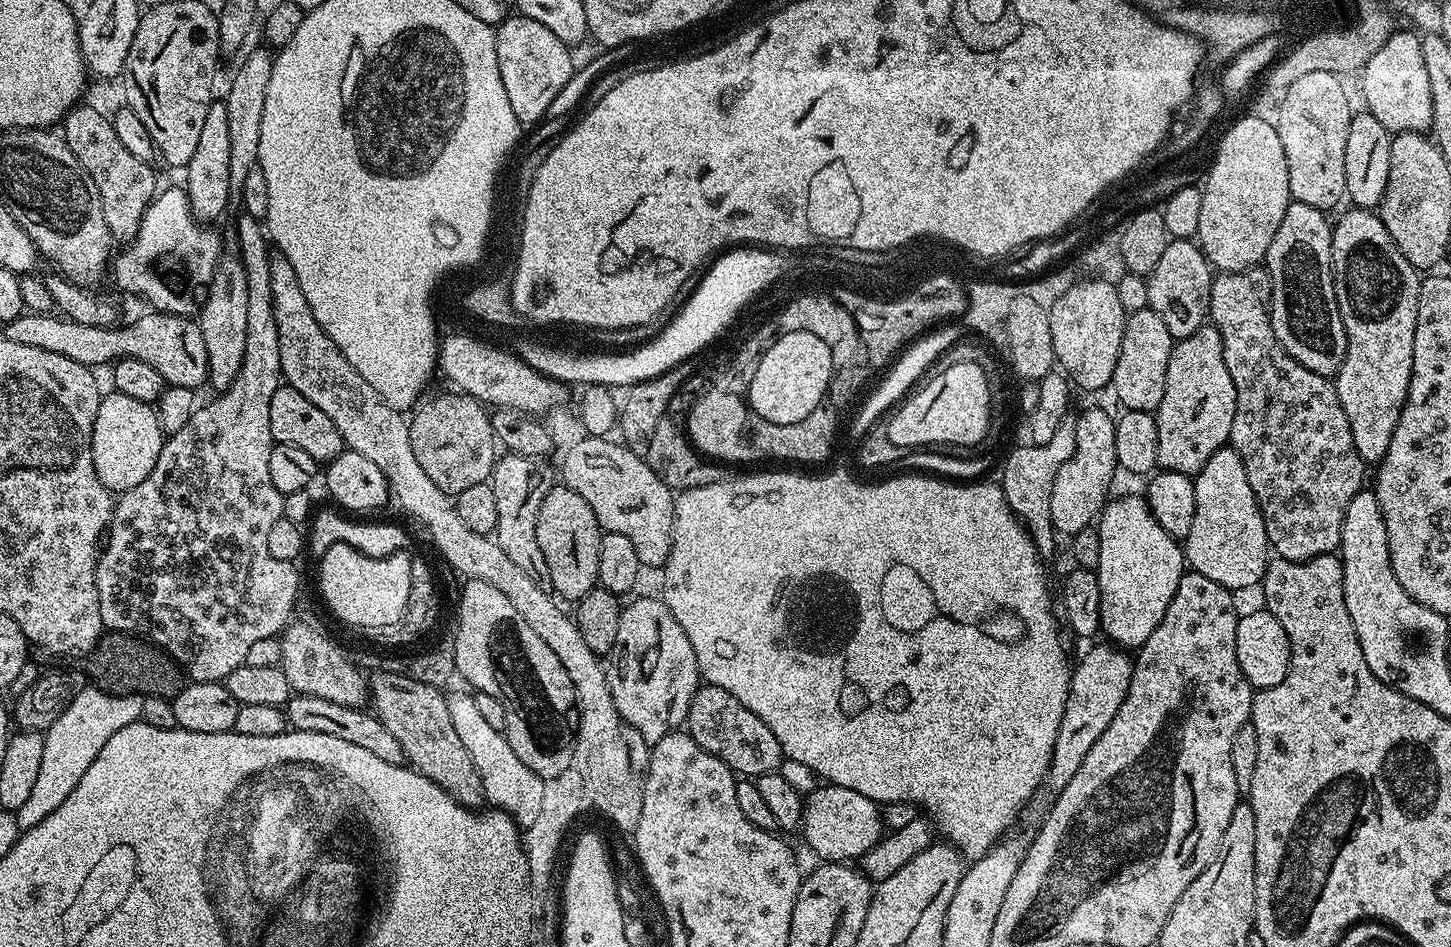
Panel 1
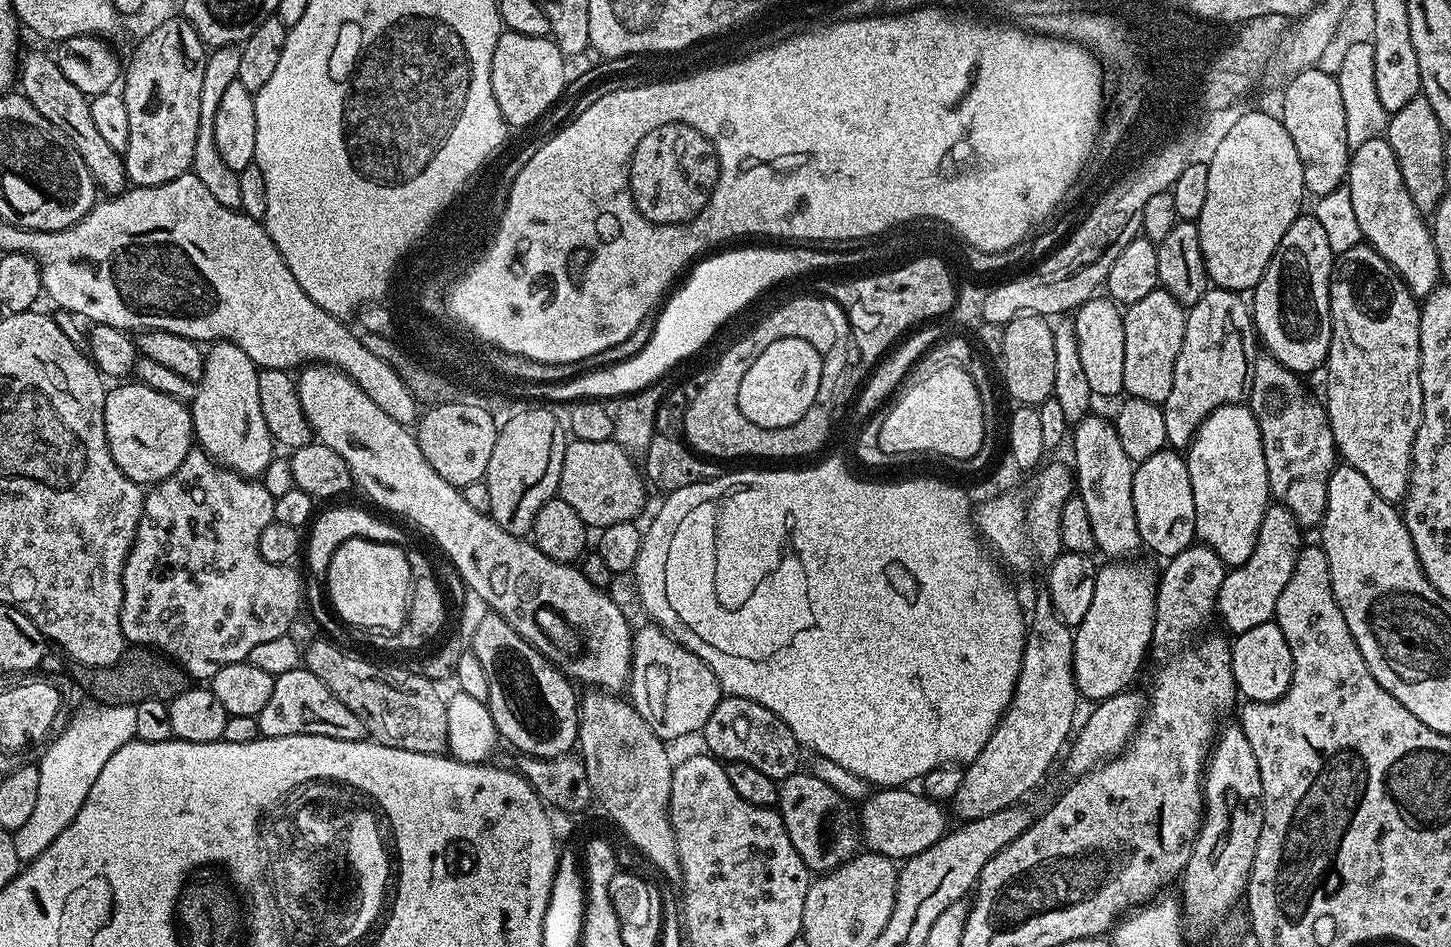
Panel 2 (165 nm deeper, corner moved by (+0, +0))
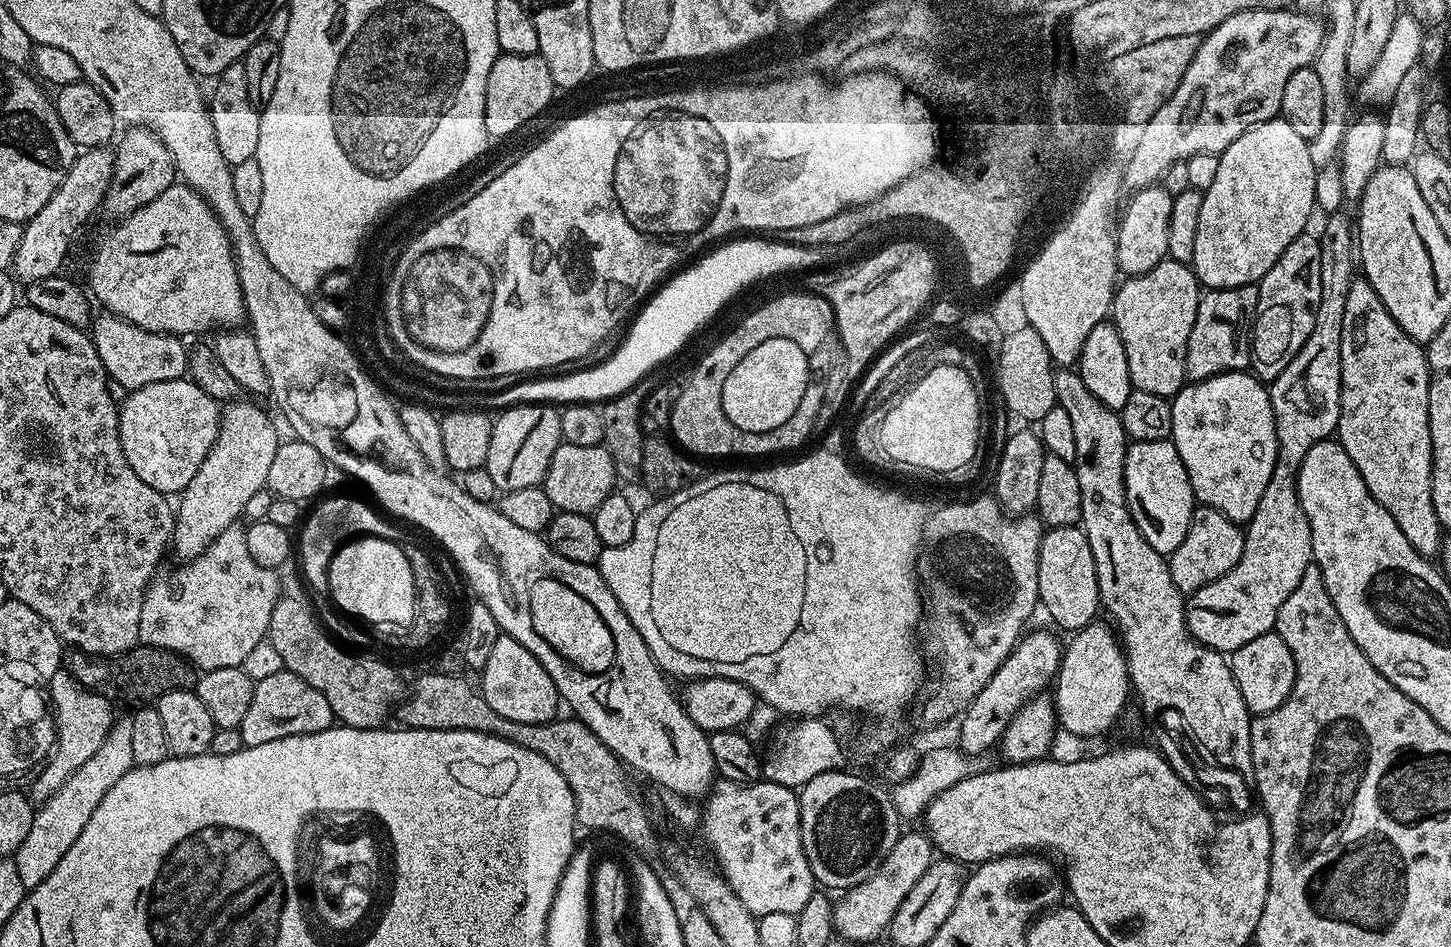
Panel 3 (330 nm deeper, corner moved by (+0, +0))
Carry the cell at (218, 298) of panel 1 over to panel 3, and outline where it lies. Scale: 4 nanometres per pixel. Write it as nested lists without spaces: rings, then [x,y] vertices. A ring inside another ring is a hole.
[[[248,398],[229,403],[220,417],[218,438],[206,454],[198,474],[190,478],[179,497],[180,508],[175,509],[176,525],[170,541],[171,551],[176,551],[177,561],[187,562],[198,558],[226,529],[233,527],[243,517],[246,501],[268,483],[270,465],[282,443],[272,420]]]

